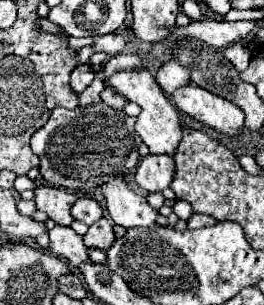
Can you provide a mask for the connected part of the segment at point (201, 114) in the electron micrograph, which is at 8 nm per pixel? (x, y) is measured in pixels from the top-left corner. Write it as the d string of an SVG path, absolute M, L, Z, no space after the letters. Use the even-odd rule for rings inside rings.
M195 83L177 89L171 95L171 101L179 111L191 115L195 121L229 137L239 135L239 129L243 127L243 111L235 103L213 95Z

